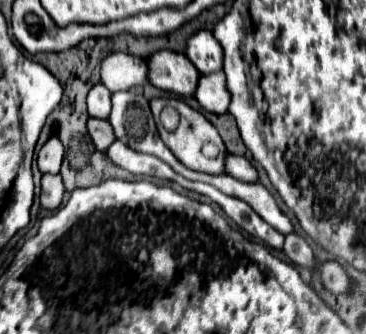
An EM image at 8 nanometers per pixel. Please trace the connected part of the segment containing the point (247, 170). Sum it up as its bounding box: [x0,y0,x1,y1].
[226,154,258,182]

